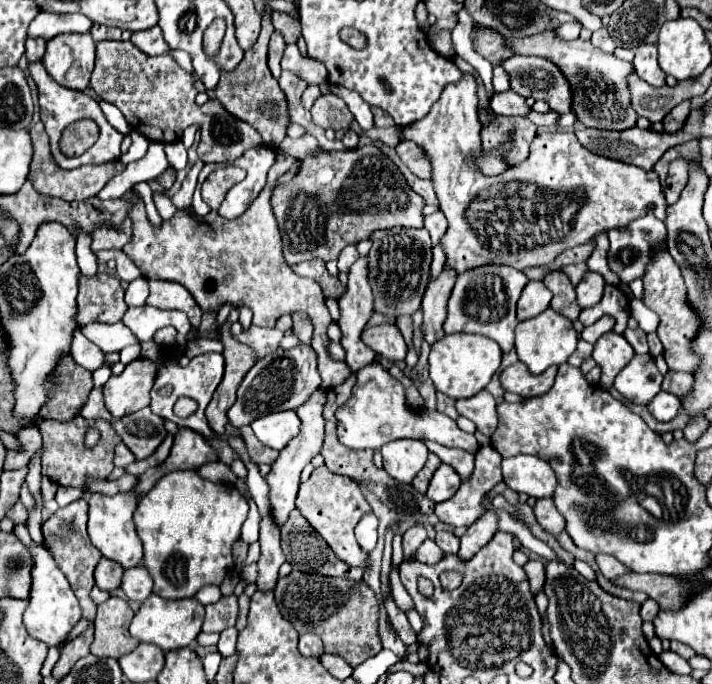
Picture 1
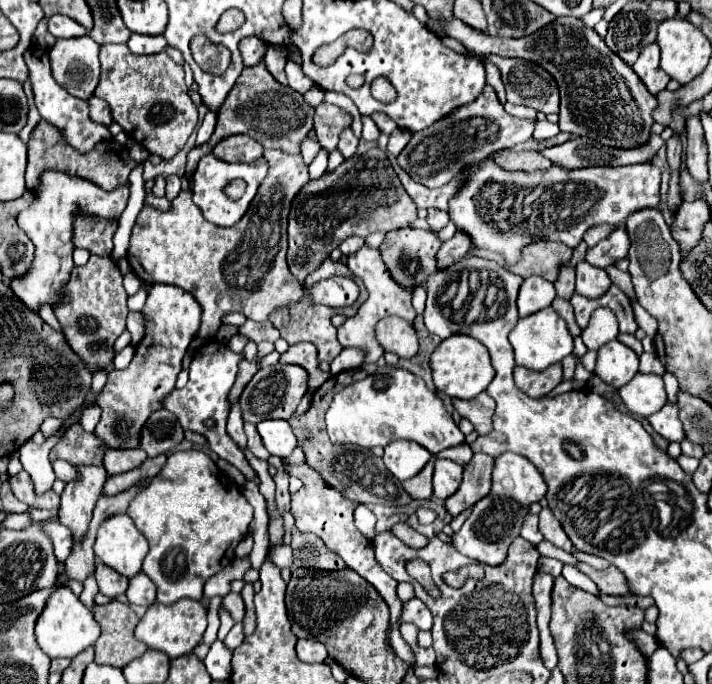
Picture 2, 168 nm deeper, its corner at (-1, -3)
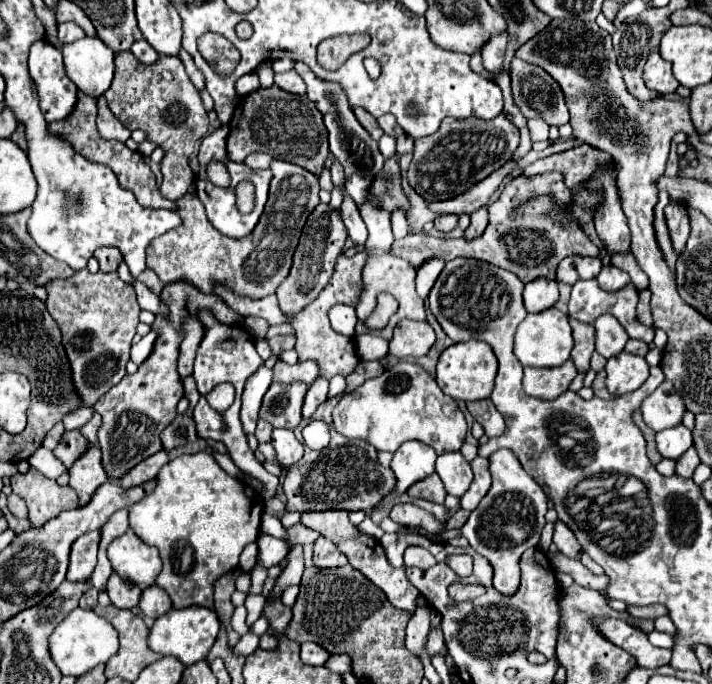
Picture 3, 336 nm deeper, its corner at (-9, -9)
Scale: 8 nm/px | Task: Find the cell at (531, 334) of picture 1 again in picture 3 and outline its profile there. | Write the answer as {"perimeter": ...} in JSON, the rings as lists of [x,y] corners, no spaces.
{"perimeter":[[[551,307],[547,311],[527,315],[519,325],[515,335],[515,355],[523,367],[559,367],[569,359],[573,349],[573,331],[569,325],[569,317],[559,309]]]}

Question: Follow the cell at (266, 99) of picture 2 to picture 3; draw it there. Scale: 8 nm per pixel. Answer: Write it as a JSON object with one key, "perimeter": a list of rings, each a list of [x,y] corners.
{"perimeter":[[[273,85],[271,89],[257,89],[243,97],[235,107],[229,121],[231,133],[227,139],[227,153],[231,161],[241,163],[247,155],[261,151],[269,153],[273,159],[295,163],[313,175],[321,175],[325,161],[331,155],[327,143],[327,129],[323,125],[321,113],[305,95],[291,95]]]}

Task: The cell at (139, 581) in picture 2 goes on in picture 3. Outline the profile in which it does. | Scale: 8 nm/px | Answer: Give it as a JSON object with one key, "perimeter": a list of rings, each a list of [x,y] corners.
{"perimeter":[[[151,585],[149,589],[143,591],[139,607],[147,617],[157,619],[171,609],[171,599],[167,597],[167,593],[163,589],[159,589],[157,585]]]}

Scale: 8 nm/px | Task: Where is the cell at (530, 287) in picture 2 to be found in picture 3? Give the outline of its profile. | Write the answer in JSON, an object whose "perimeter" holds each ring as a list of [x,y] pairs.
{"perimeter":[[[535,279],[535,281],[527,283],[523,299],[525,299],[525,309],[529,313],[539,313],[539,311],[545,311],[545,309],[553,307],[559,299],[557,281],[553,281],[553,279]]]}

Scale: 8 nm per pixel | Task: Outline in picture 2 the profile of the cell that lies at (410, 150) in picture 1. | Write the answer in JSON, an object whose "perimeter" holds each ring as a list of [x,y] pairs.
{"perimeter":[[[485,85],[483,93],[473,103],[455,109],[451,115],[439,119],[431,127],[413,133],[411,141],[399,153],[397,161],[417,183],[425,187],[441,187],[449,183],[459,171],[463,171],[463,165],[471,163],[473,159],[485,159],[497,149],[525,143],[533,135],[533,131],[535,119],[519,119],[507,115],[495,91]]]}

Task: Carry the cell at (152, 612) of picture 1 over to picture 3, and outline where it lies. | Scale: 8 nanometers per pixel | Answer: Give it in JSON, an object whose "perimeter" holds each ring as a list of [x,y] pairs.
{"perimeter":[[[187,607],[187,609],[171,609],[167,615],[155,619],[155,625],[149,631],[149,647],[155,653],[171,655],[179,659],[185,667],[193,665],[207,657],[211,651],[215,637],[219,633],[219,619],[213,609],[207,607]]]}

